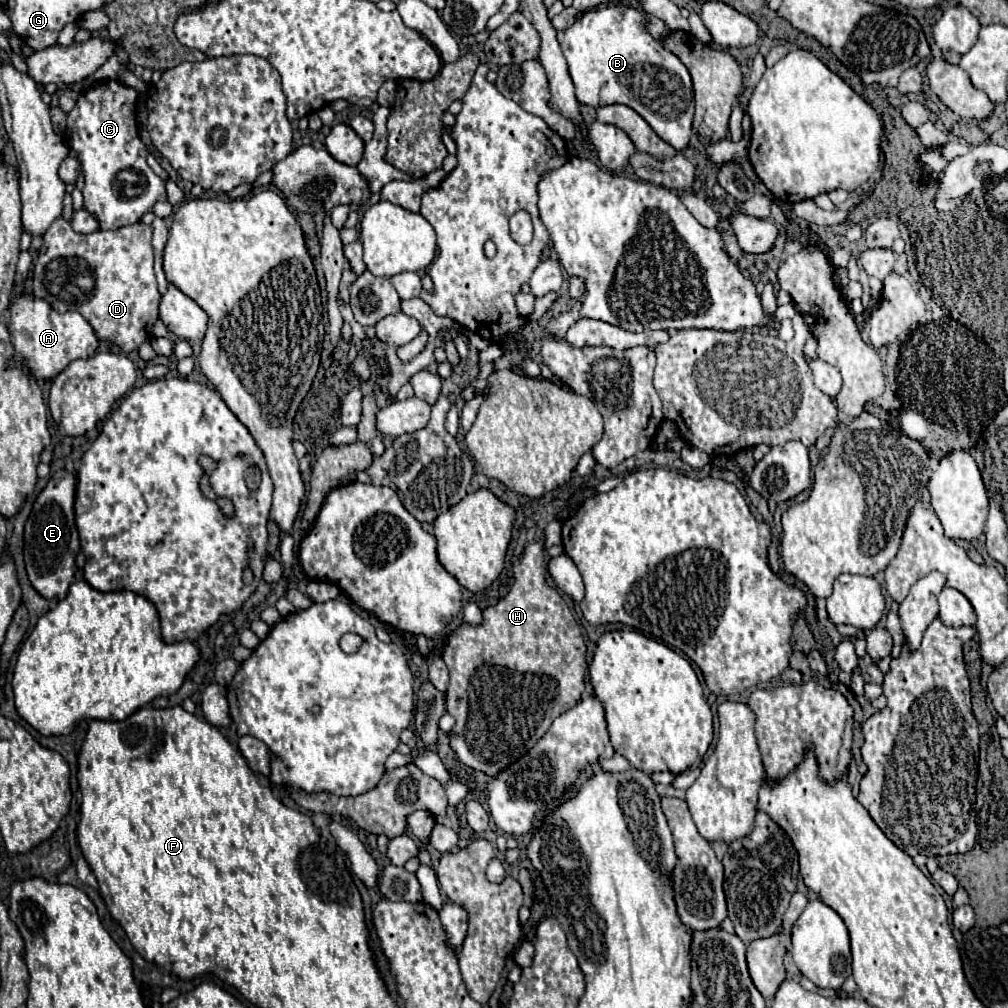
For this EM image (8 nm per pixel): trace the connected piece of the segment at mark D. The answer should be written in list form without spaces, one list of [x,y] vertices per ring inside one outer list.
[[[62,216],[52,222],[44,234],[44,244],[40,248],[38,264],[34,264],[34,296],[48,300],[58,312],[76,310],[80,312],[90,326],[94,328],[98,340],[116,344],[122,352],[136,352],[144,342],[152,340],[152,328],[158,320],[158,300],[160,292],[156,286],[154,274],[154,246],[152,246],[152,226],[132,224],[128,228],[118,228],[116,232],[92,232],[76,234],[70,228],[70,222]]]

